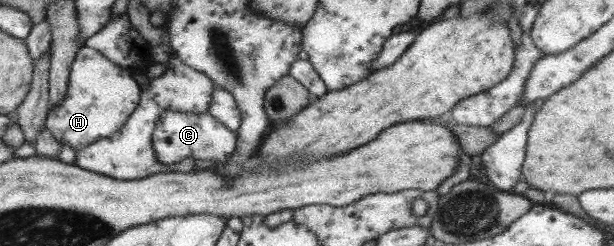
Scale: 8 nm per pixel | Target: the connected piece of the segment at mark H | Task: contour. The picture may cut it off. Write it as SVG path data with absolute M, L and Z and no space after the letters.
M85 45L78 48L70 65L67 91L60 104L48 111L45 128L59 143L65 142L76 151L118 132L134 112L141 97L141 87L132 74L131 69L111 63L94 48Z

